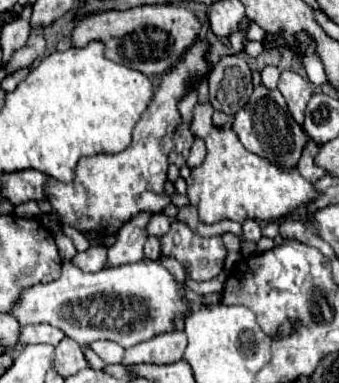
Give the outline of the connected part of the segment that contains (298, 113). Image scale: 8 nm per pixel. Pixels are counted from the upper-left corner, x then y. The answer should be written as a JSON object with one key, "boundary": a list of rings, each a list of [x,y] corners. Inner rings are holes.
{"boundary":[[[284,70],[278,82],[278,90],[288,102],[288,110],[298,124],[304,122],[304,108],[312,96],[312,84],[292,70]]]}

